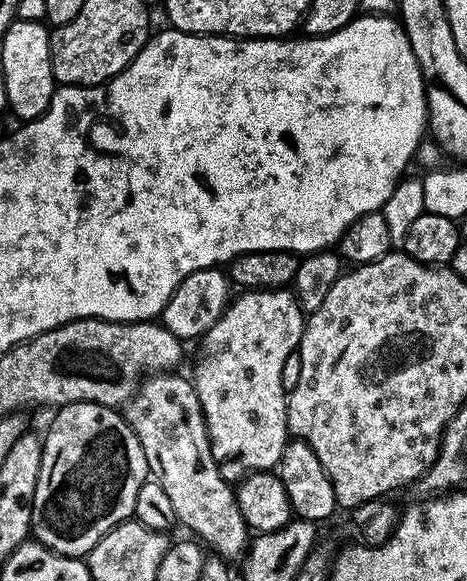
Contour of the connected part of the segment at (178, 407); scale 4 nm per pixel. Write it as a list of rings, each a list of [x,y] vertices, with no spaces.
[[[170,370],[142,379],[137,393],[124,405],[123,415],[135,438],[139,438],[139,446],[143,446],[152,479],[158,480],[167,498],[171,498],[178,525],[190,528],[210,553],[226,562],[237,562],[245,555],[251,529],[237,505],[234,485],[221,477],[209,449],[209,435],[193,381],[188,375],[177,374]]]

